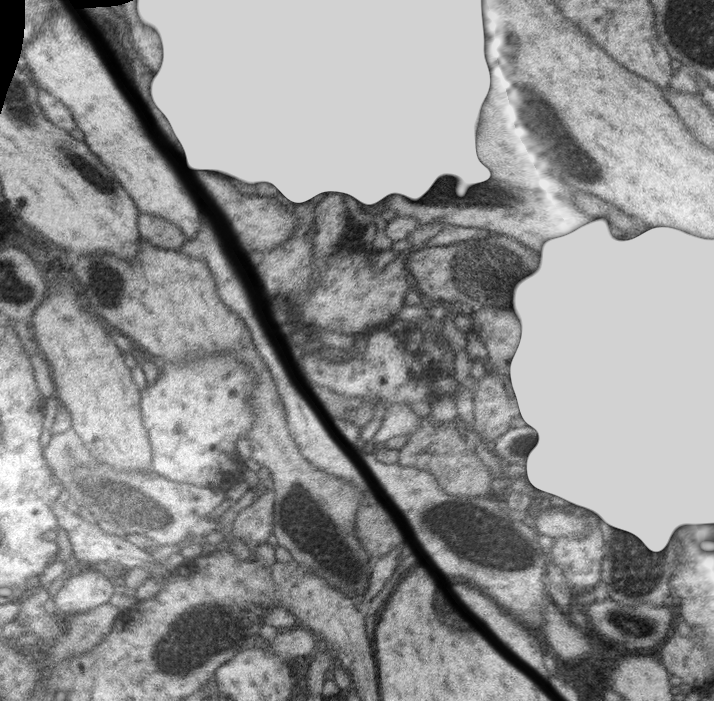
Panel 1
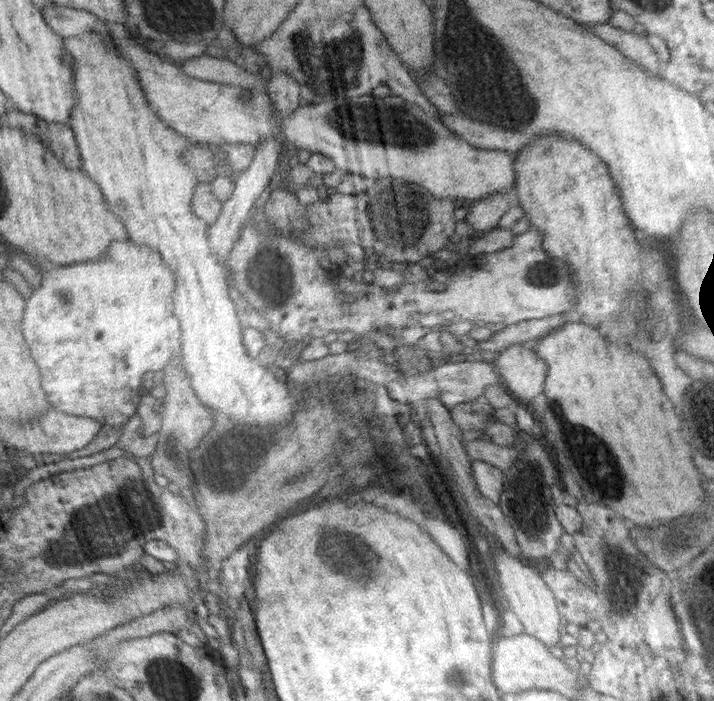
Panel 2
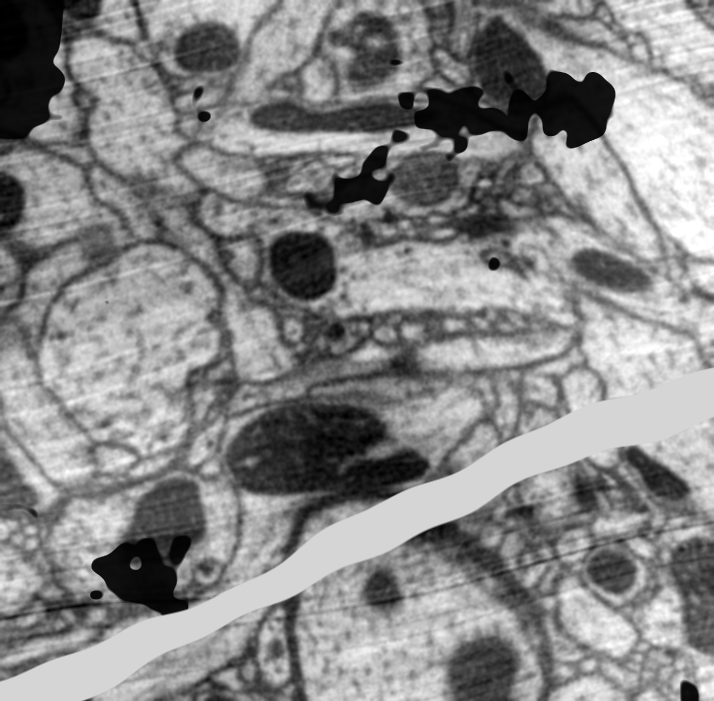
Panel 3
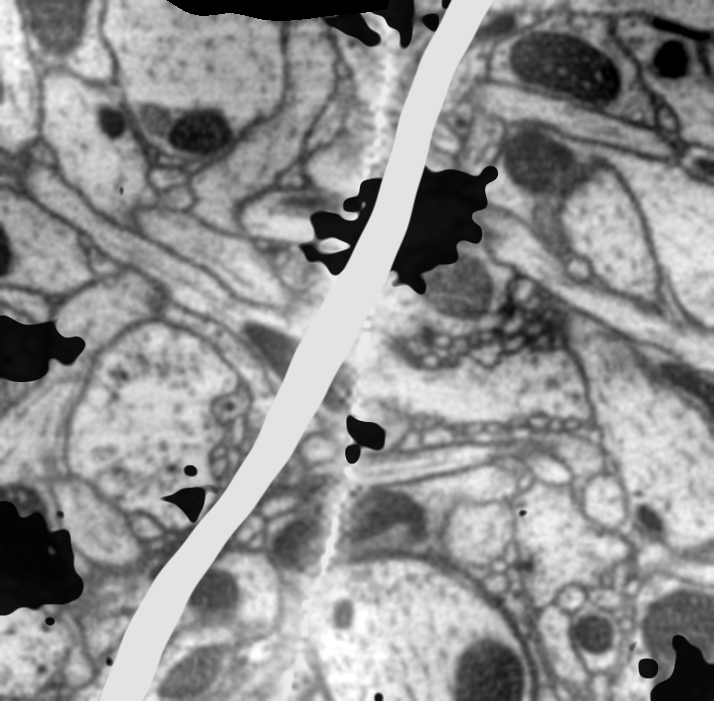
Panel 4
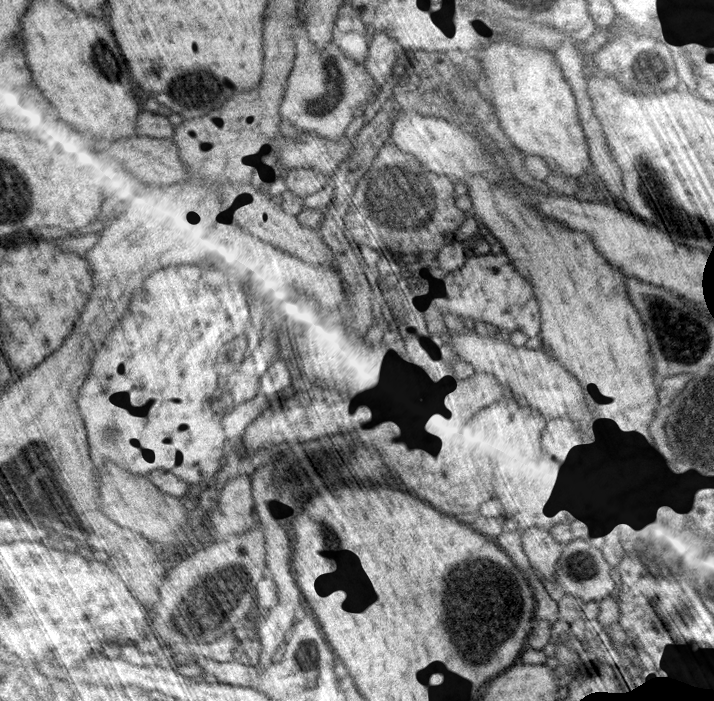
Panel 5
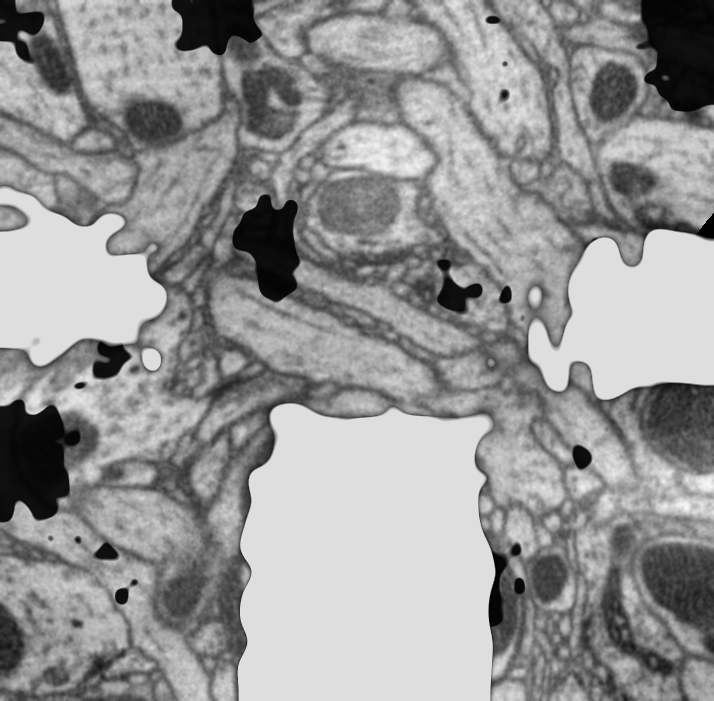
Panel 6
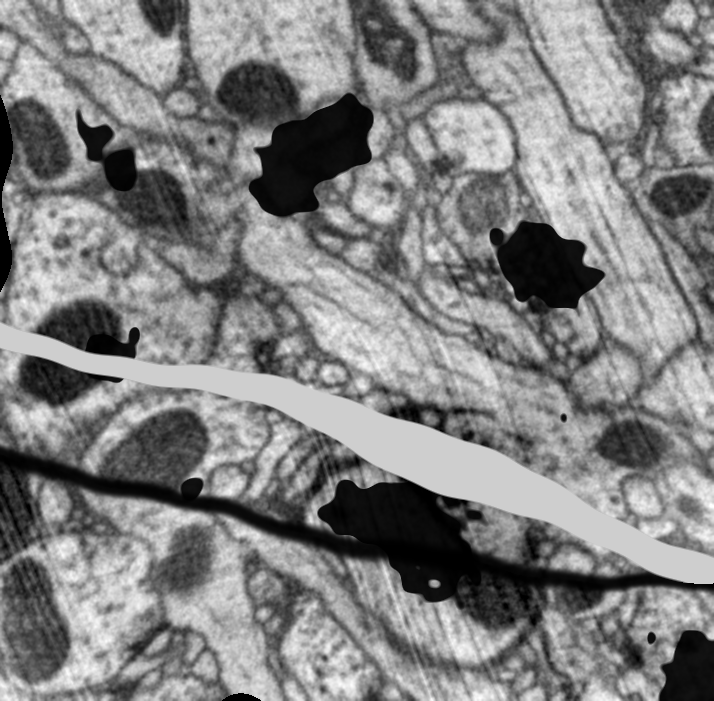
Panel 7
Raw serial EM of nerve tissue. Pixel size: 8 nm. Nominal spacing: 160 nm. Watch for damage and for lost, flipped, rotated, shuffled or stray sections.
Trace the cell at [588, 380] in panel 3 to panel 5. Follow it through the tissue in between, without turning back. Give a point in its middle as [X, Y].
[559, 438]

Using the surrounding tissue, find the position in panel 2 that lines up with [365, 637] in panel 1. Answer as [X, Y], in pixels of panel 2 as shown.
[247, 601]

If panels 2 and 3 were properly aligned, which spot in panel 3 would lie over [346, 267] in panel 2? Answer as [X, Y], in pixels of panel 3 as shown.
[375, 237]

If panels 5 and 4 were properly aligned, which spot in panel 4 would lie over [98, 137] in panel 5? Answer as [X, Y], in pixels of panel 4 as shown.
[91, 188]

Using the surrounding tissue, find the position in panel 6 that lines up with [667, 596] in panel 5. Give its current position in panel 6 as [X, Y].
[624, 606]

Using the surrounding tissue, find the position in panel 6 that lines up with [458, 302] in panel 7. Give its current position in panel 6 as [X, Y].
[333, 285]

